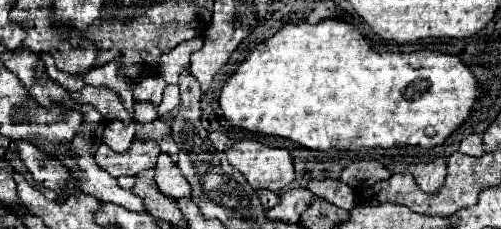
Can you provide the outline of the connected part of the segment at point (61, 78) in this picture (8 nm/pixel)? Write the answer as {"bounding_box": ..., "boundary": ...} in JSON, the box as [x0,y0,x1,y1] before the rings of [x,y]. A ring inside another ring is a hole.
{"bounding_box":[39,55,85,93],"boundary":[[[39,55],[39,57],[47,63],[47,75],[51,75],[51,79],[55,79],[59,85],[63,85],[69,93],[73,93],[73,91],[81,91],[81,89],[85,87],[83,79],[81,79],[79,75],[71,75],[71,73],[63,73],[63,71],[59,71],[59,69],[55,67],[51,55]]]}

